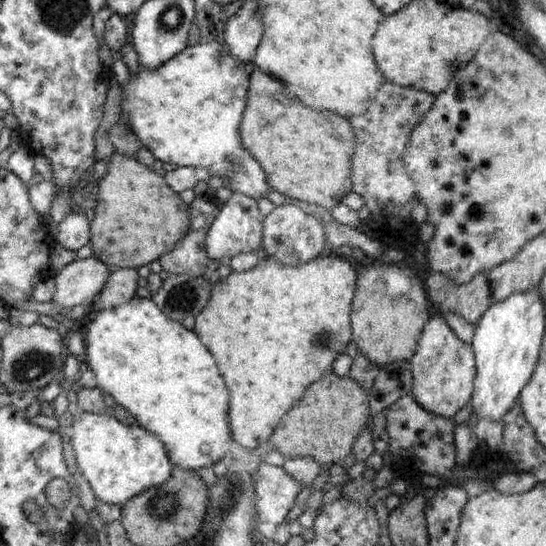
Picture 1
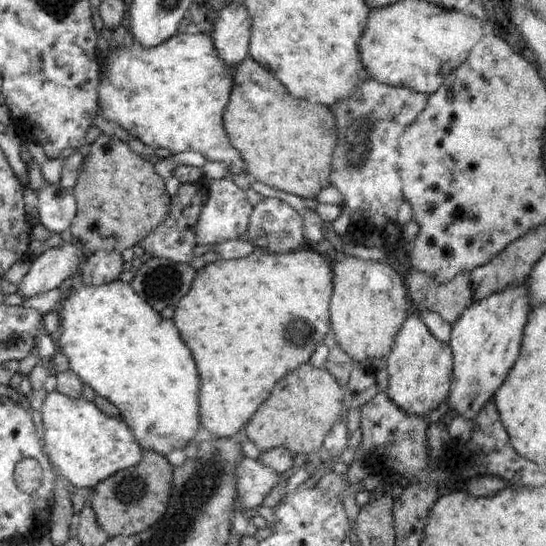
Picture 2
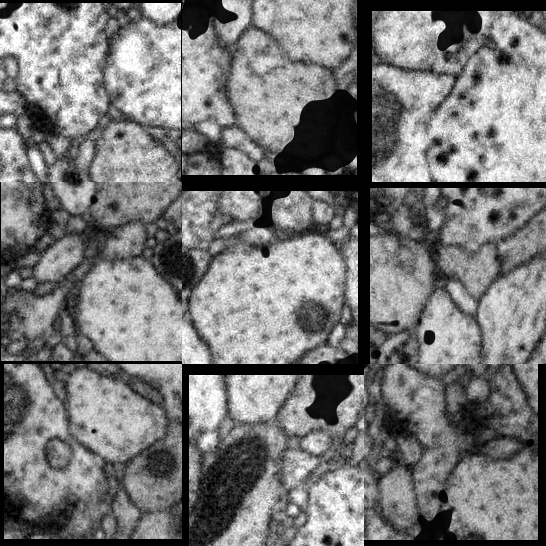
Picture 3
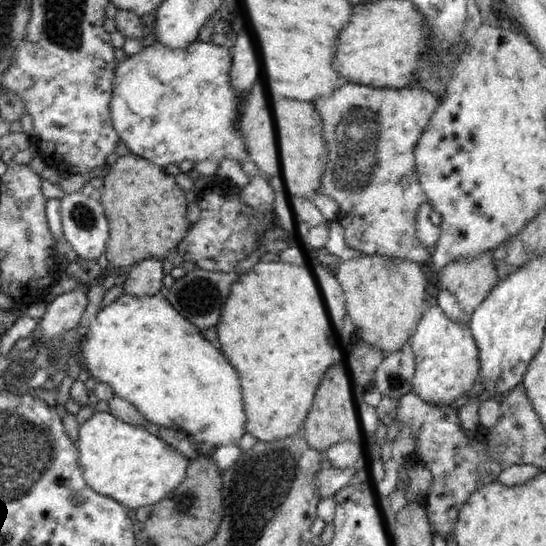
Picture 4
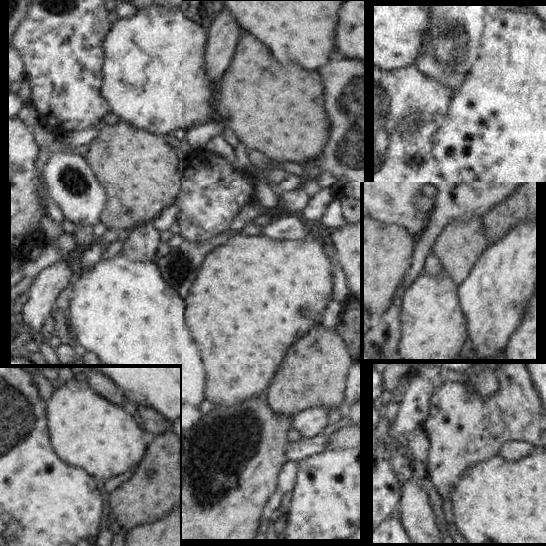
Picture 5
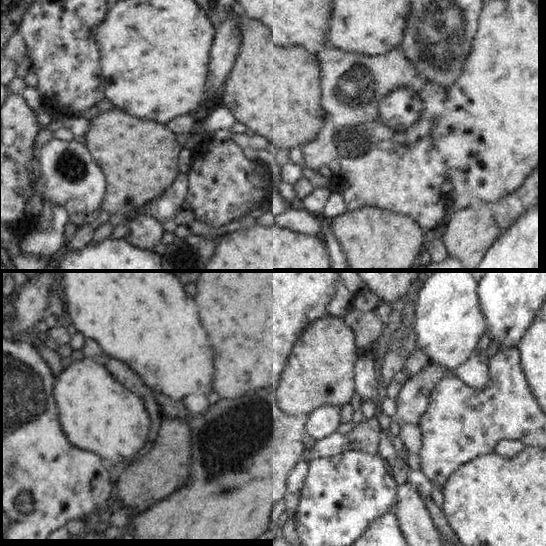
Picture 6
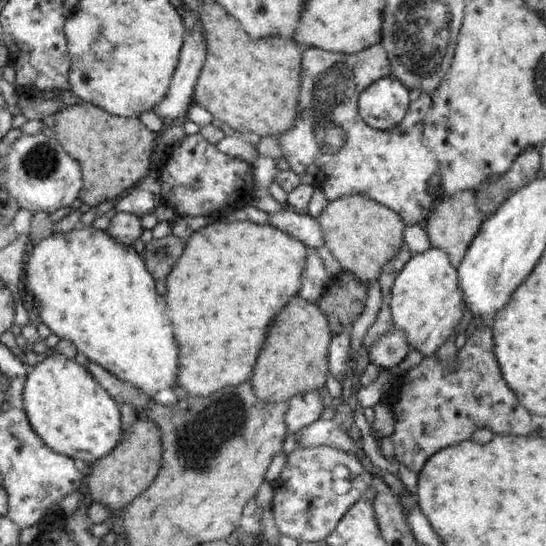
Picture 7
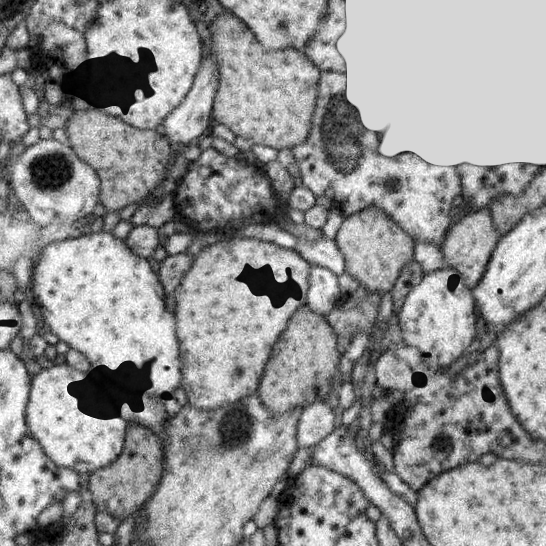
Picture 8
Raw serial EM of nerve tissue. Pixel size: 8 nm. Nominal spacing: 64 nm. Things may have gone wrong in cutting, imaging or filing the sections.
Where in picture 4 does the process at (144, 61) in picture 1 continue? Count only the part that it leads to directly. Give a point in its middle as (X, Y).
(179, 20)

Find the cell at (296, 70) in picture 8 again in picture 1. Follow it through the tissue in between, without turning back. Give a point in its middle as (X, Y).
(306, 153)

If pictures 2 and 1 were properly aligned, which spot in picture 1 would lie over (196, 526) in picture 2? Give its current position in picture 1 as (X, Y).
(230, 536)

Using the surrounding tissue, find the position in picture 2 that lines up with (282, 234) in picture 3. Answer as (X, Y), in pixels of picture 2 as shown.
(270, 248)

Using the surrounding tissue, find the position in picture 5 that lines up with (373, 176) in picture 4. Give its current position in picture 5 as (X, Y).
(387, 155)

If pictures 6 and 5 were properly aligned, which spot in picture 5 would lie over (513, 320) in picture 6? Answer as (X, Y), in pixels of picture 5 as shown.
(498, 318)

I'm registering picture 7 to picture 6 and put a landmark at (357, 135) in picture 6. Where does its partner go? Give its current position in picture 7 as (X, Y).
(340, 131)

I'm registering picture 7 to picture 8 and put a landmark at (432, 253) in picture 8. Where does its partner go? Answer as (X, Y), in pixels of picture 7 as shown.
(420, 228)

